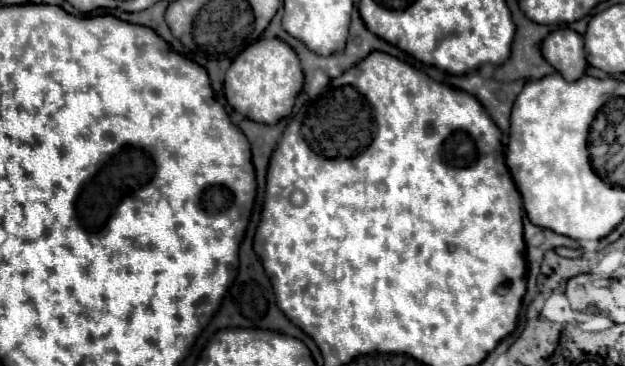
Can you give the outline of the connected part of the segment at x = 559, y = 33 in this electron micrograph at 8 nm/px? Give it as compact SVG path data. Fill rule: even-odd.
M570 28L550 32L542 42L542 56L564 76L564 80L578 80L586 70L584 40Z

